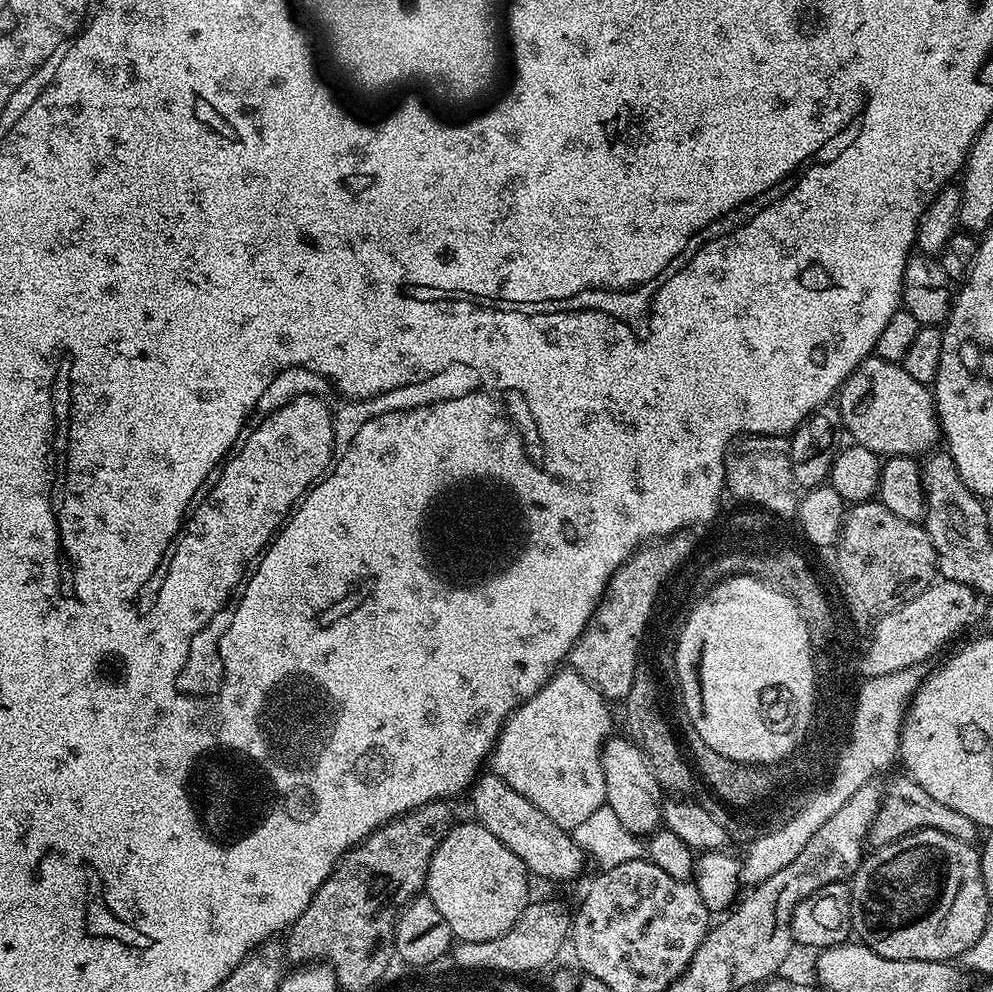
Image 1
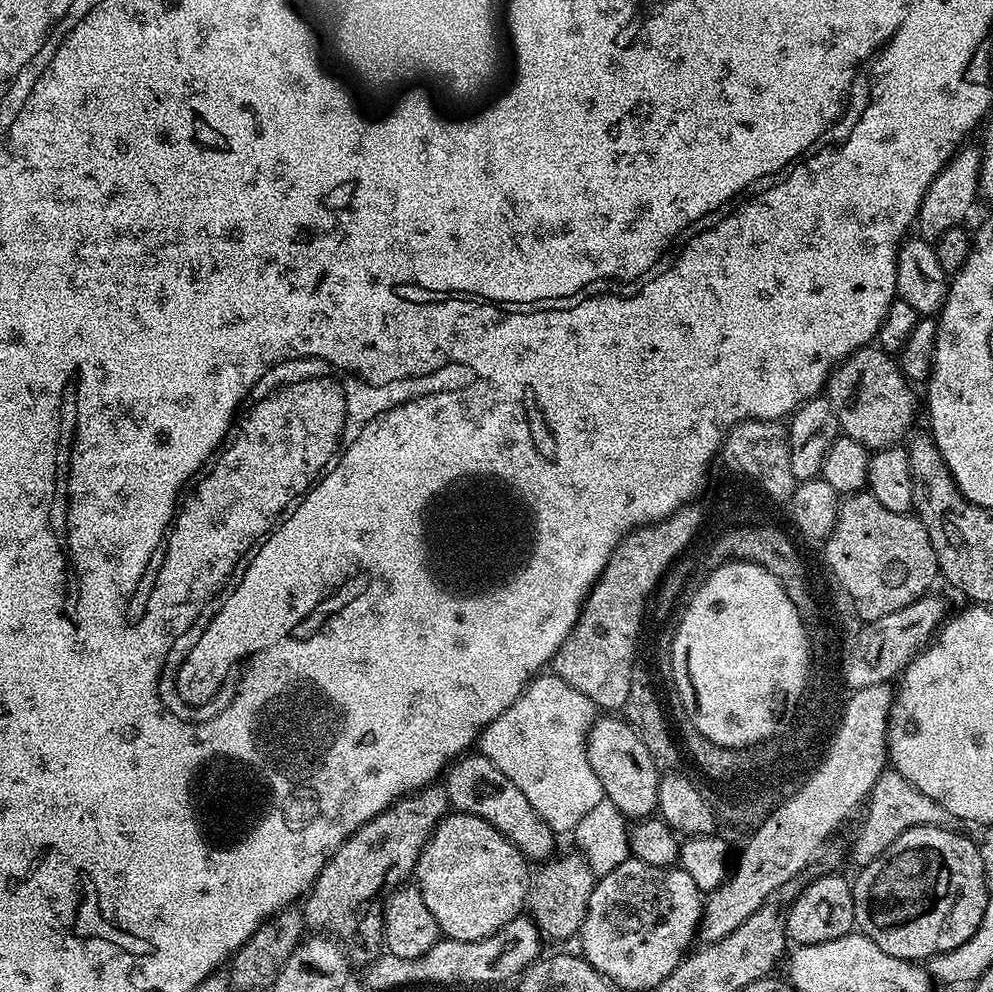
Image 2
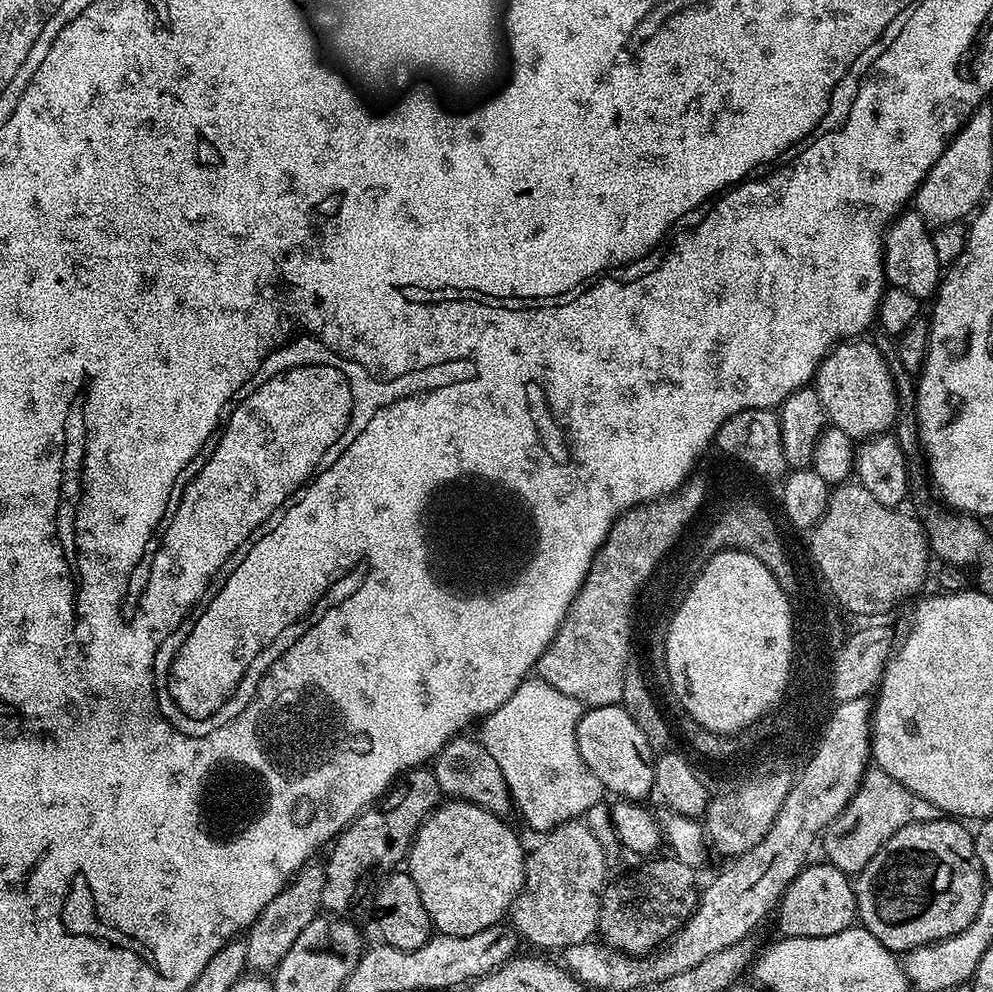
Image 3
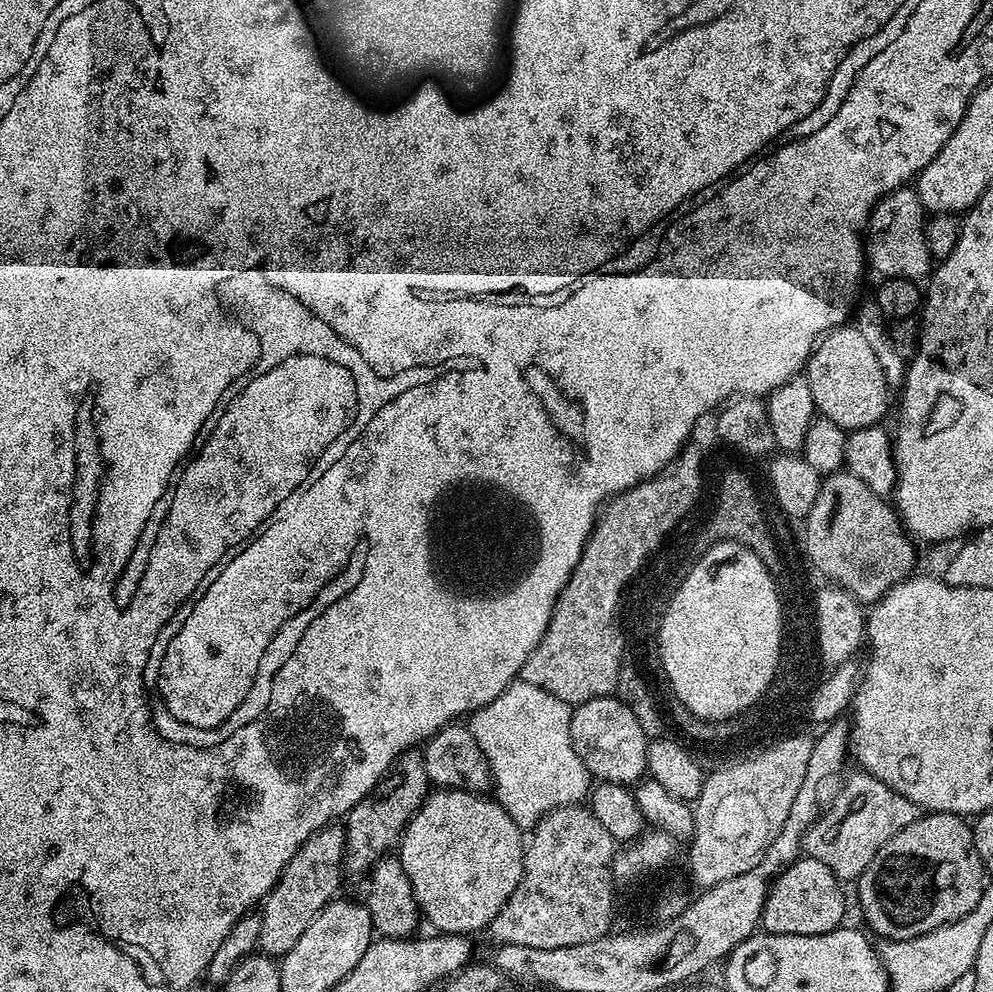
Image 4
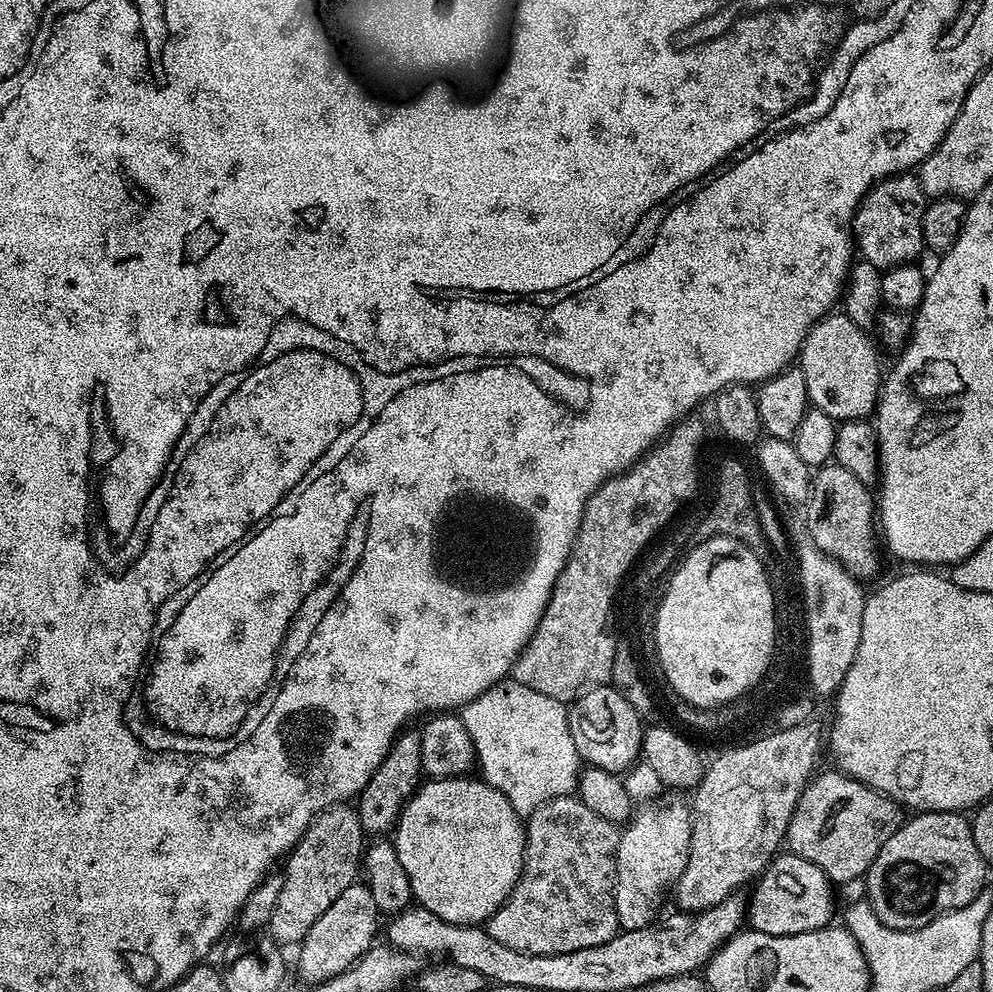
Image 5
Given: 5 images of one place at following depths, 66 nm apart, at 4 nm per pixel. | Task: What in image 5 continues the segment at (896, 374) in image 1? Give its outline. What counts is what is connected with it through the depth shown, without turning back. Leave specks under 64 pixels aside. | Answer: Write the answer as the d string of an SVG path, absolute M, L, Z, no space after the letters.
M829 314L818 320L808 331L804 345L800 347L798 366L806 382L811 407L830 414L830 418L837 422L863 420L876 411L882 371L880 372L880 360L876 357L877 345L870 336L868 341L868 336L869 333L854 326L848 316Z

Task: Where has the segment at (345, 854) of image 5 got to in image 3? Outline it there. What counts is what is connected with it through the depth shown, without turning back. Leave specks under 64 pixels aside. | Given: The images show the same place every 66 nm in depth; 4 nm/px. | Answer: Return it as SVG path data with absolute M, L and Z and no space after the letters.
M309 862L292 877L289 884L281 890L258 914L258 918L252 923L252 927L246 932L246 950L248 951L248 968L256 974L272 974L290 954L290 946L298 942L298 934L310 926L310 922L316 919L321 911L320 899L322 898L322 886L324 885L324 868L316 862Z

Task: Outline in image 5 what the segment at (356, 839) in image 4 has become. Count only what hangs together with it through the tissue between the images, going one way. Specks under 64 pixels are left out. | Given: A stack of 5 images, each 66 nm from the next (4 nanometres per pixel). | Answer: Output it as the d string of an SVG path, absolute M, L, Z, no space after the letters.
M408 726L397 736L391 752L386 754L386 758L382 758L378 770L372 775L370 782L358 797L360 821L369 837L380 838L395 829L401 810L422 783L422 773L420 732L416 728L412 729L412 726Z

